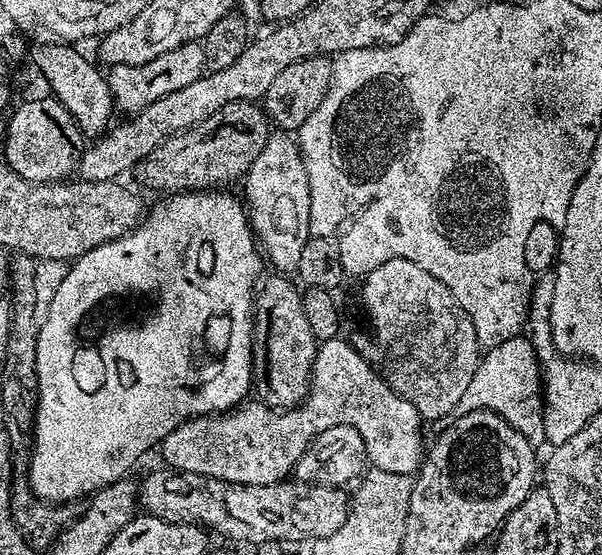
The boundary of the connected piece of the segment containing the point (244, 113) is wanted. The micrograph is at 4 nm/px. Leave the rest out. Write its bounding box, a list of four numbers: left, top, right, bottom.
[135,101,271,191]

